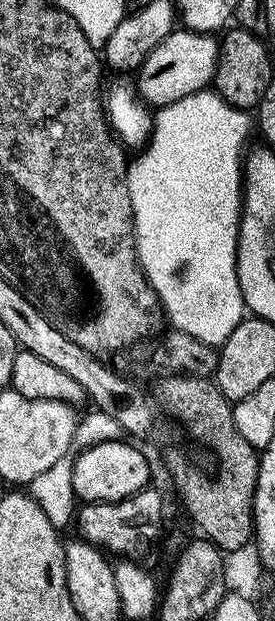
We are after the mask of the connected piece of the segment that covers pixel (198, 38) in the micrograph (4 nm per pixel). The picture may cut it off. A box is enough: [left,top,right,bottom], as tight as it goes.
[135,27,219,107]

